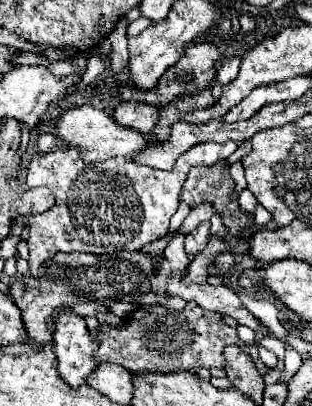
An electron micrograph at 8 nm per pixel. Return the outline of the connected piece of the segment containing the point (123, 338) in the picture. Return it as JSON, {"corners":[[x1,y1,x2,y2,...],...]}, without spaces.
{"corners":[[187,302,183,310,169,310,161,304,153,304,153,306,141,306,137,310,131,312,131,316,121,324,121,326,111,326,111,324,101,324,99,332,95,334,99,348,95,352,95,360,97,362,113,362,123,366,129,372,143,372,143,370,163,370,163,372,171,372,171,370,197,370,197,368,223,368,225,366,225,356,223,356,223,348,229,344,237,344,245,354,251,356,251,360,255,362,257,370,261,372,261,376,265,376,271,368,265,366,259,358,259,350,257,350,257,342,253,344,245,344,239,336,237,330,227,326,223,322,223,316,217,312,209,312,203,310,199,304,195,302]]}

